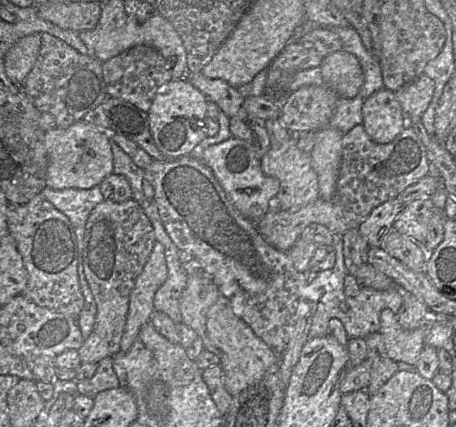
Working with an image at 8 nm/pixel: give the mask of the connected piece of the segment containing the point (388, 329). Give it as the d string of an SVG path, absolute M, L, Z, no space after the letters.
M384 309L380 315L379 333L383 337L387 355L395 362L404 362L416 367L419 355L425 347L429 325L406 330L398 322L397 314Z

